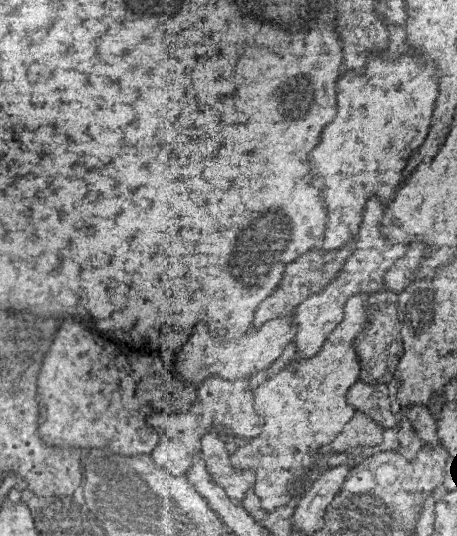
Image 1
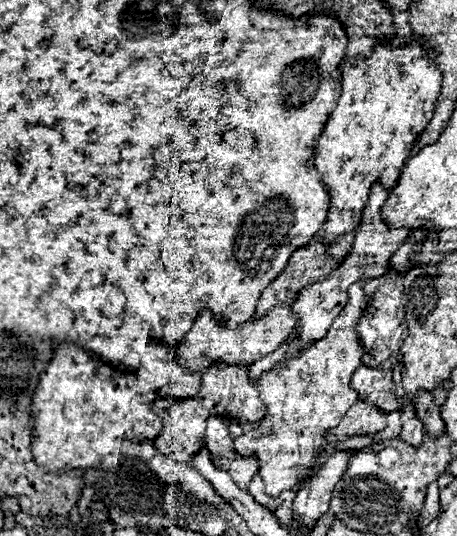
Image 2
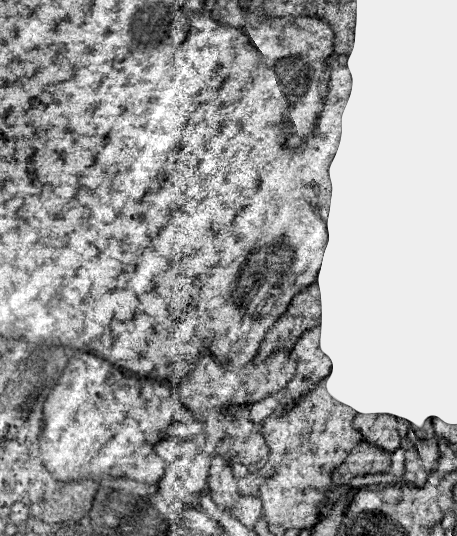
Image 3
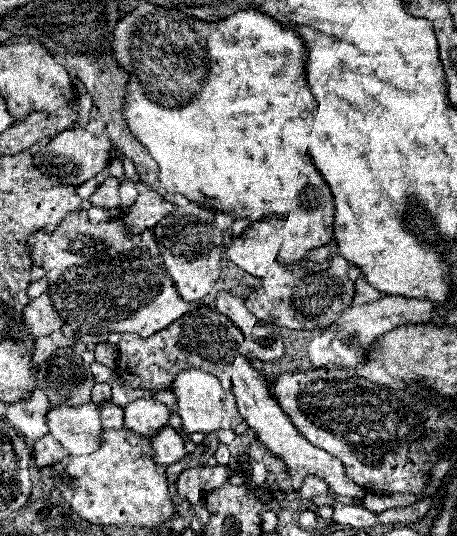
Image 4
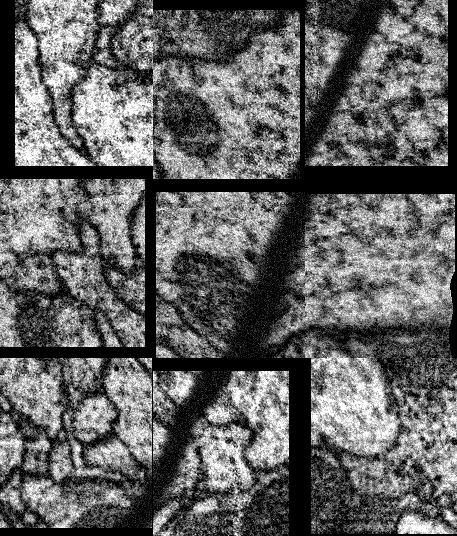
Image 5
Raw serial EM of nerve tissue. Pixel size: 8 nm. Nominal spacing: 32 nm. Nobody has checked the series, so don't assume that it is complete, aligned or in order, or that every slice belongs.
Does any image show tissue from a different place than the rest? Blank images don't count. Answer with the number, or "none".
4

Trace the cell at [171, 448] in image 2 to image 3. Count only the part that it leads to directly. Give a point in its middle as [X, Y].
[231, 434]

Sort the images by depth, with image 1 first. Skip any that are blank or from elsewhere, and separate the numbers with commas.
1, 2, 3, 5

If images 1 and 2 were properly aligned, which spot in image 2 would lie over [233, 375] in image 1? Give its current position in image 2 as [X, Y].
[237, 358]

